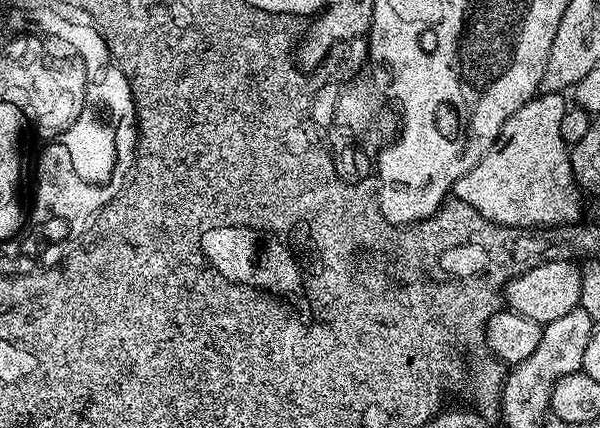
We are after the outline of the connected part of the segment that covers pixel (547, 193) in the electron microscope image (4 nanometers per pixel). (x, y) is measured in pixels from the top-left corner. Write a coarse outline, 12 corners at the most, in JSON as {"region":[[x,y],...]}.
{"region":[[536,94],[454,198],[498,227],[584,218],[564,96]]}

